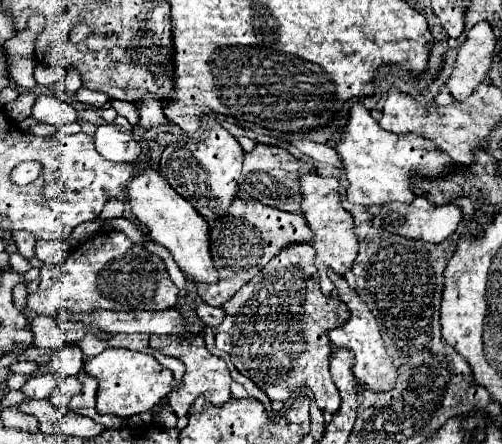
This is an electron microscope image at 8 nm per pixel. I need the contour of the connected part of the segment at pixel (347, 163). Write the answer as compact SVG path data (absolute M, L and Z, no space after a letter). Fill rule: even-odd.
M361 101L353 103L347 115L347 125L335 131L333 135L335 135L333 149L341 157L345 179L349 183L345 199L349 203L365 207L385 205L391 201L409 203L415 197L415 193L411 191L411 177L415 175L437 177L455 165L455 161L449 159L449 155L437 151L437 147L433 147L433 143L421 135L413 133L393 135L389 131L379 129L377 121L369 115L369 111L363 107Z

